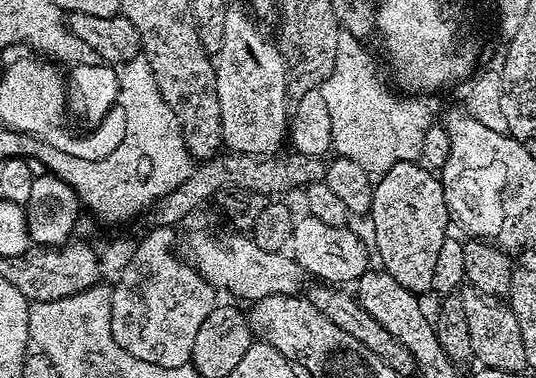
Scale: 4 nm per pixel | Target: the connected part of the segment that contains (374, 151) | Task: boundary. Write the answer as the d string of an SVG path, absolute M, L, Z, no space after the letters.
M340 29L337 57L321 90L329 109L334 154L361 165L368 175L378 177L398 163L416 162L425 142L425 133L436 126L437 119L430 105L423 100L426 98L404 97L390 86L387 88L363 46L353 33Z

